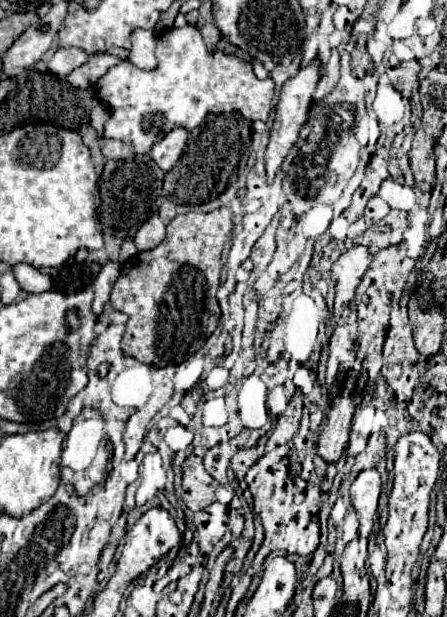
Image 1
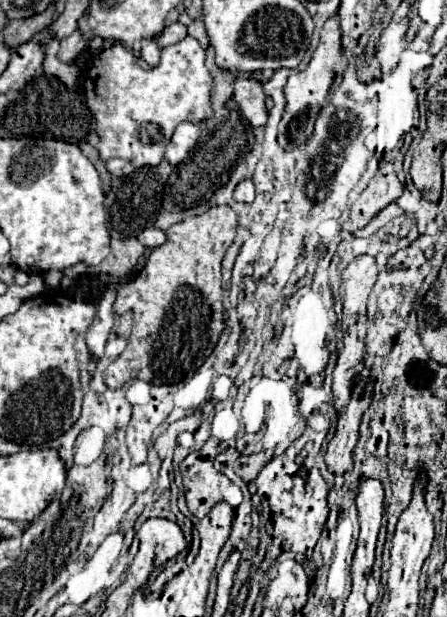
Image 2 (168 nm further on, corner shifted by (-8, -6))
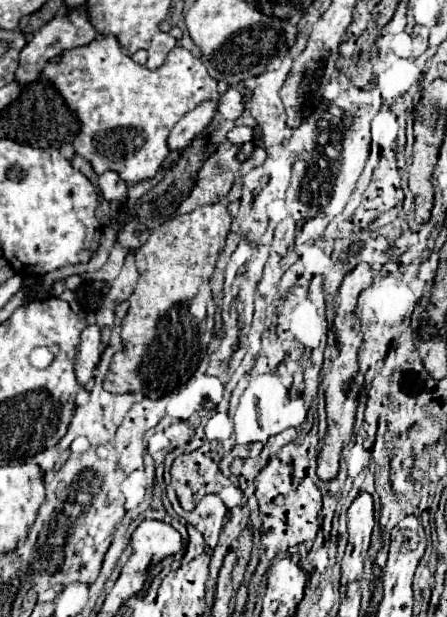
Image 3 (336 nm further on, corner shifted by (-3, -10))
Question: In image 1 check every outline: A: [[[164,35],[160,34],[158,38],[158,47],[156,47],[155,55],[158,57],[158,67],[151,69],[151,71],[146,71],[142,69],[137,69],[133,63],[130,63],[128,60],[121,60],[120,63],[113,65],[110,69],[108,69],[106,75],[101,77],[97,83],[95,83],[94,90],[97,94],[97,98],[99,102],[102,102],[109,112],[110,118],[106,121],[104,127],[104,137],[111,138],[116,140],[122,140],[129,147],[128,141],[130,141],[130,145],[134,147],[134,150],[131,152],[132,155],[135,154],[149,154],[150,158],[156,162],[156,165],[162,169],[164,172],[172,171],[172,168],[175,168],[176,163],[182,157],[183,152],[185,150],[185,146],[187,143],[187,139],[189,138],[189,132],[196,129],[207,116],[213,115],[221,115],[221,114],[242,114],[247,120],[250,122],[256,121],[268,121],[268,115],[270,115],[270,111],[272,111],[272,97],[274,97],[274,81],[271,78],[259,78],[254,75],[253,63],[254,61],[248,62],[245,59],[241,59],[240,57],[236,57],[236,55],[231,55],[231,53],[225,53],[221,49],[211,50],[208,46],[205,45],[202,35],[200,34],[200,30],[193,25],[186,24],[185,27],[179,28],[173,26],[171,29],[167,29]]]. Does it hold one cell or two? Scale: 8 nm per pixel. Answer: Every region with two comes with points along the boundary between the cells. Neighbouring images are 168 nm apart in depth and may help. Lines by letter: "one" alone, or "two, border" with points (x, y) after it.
A: two, border (188, 132), (184, 128), (174, 128), (158, 140), (151, 147), (149, 153)

